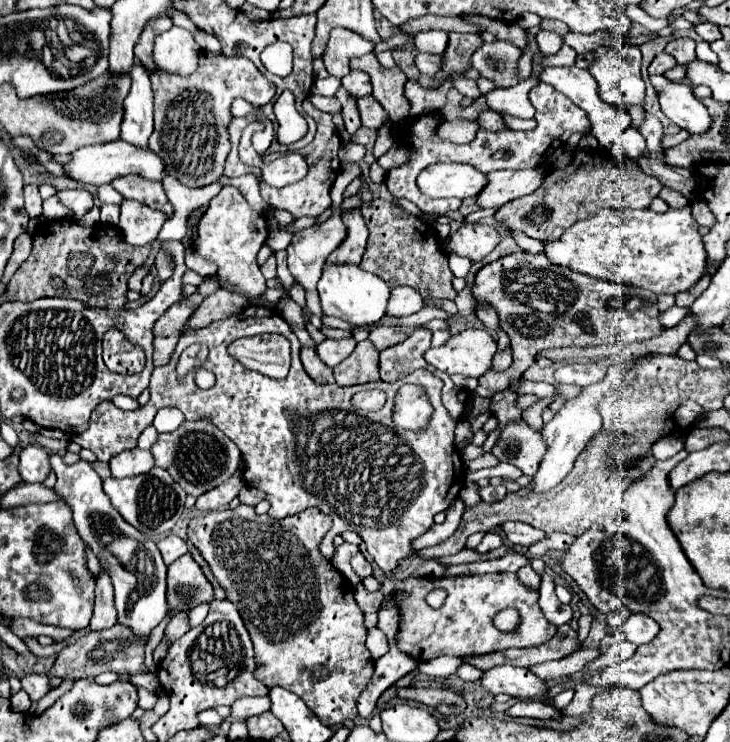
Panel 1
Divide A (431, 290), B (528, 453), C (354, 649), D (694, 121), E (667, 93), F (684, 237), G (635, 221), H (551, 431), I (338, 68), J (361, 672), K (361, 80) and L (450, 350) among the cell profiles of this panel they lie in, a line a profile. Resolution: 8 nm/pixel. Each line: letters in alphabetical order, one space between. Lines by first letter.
A
B
C J
D E
F G
H
I
K
L

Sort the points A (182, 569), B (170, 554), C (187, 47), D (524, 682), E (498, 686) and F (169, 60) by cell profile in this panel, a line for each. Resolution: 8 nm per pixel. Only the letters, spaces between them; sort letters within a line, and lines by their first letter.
A
B
C F
D E

